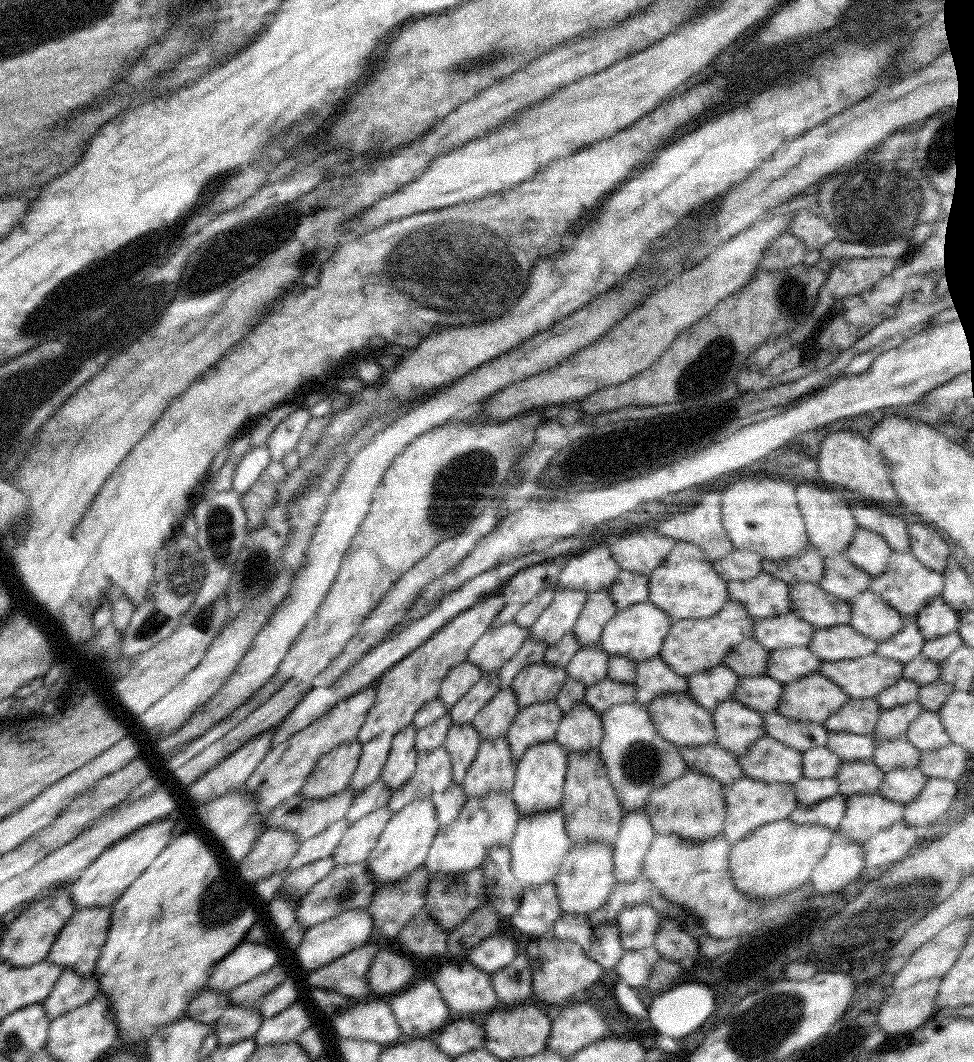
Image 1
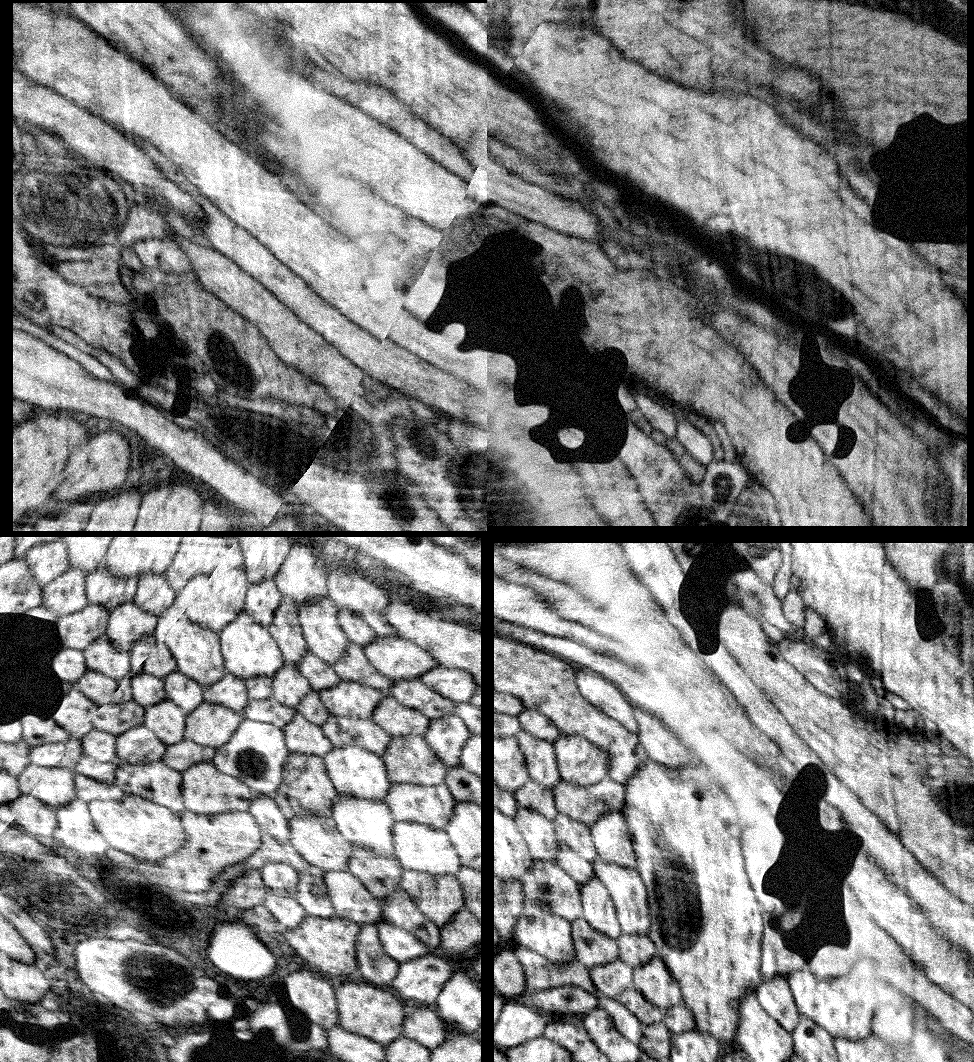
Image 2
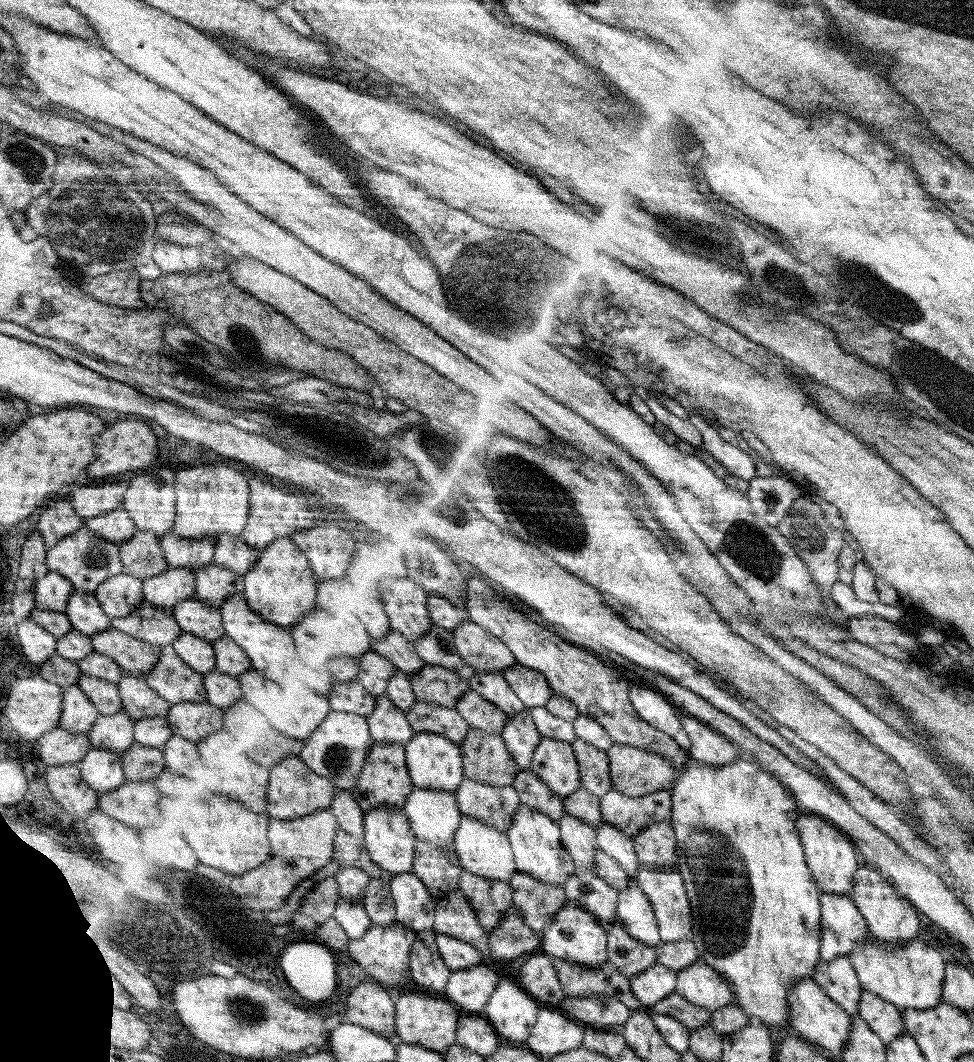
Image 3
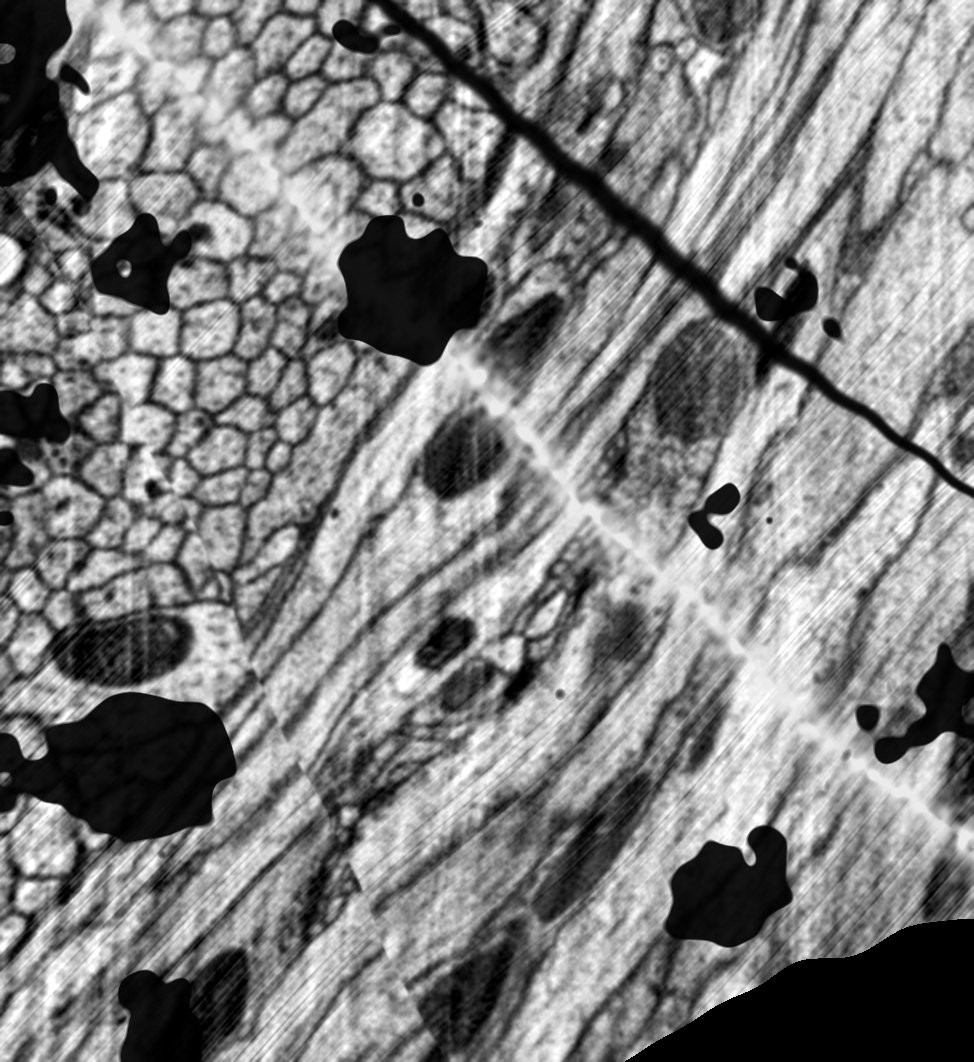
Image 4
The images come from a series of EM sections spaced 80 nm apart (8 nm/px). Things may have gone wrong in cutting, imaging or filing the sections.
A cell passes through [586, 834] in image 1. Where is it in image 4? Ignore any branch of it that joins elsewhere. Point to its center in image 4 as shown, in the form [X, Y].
[183, 284]

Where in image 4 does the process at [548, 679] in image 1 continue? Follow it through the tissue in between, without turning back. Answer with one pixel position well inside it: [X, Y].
[292, 317]

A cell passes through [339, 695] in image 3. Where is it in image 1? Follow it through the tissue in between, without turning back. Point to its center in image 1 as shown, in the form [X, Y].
[608, 692]

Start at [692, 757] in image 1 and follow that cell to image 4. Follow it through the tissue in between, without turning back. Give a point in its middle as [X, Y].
[206, 166]

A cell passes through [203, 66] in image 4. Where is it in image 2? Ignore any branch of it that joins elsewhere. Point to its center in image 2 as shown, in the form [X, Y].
[99, 743]

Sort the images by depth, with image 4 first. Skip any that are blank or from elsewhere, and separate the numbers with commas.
4, 3, 2, 1

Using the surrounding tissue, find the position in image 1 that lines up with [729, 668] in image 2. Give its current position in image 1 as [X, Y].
[159, 708]

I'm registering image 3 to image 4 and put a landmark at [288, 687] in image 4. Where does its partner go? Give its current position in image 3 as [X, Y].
[796, 702]

